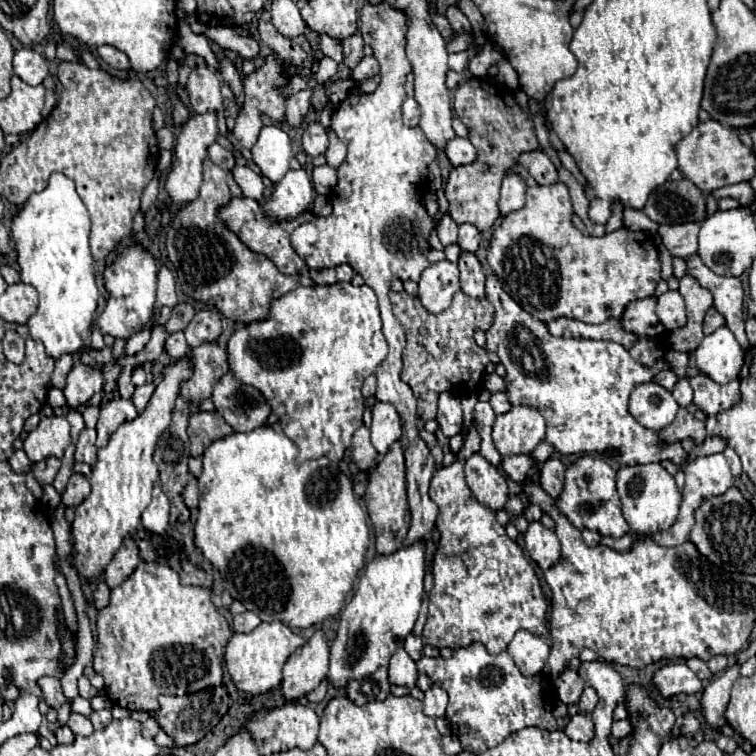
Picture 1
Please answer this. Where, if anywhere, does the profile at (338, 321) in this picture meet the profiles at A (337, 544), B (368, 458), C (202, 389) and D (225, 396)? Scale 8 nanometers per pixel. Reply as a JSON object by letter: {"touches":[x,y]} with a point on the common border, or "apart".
{"A":{"touches":[298,451]},"B":{"touches":[352,434]},"C":{"touches":[227,359]},"D":{"touches":[252,386]}}

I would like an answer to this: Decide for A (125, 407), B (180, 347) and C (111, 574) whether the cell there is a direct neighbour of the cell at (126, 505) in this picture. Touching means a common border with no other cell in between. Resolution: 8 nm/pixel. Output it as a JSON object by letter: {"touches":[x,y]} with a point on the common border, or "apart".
{"A":{"touches":[117,428]},"B":{"touches":[180,358]},"C":{"touches":[114,553]}}

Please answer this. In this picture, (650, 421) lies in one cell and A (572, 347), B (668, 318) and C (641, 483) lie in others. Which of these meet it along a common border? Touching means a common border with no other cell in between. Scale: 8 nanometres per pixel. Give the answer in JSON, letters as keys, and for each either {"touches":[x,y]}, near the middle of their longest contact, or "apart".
{"A":{"touches":[631,414]},"B":"apart","C":"apart"}

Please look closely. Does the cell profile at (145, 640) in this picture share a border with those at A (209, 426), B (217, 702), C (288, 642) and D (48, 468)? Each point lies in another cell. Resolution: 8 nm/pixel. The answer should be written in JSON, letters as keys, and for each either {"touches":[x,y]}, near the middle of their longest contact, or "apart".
{"A":"apart","B":{"touches":[183,695]},"C":{"touches":[223,648]},"D":"apart"}

